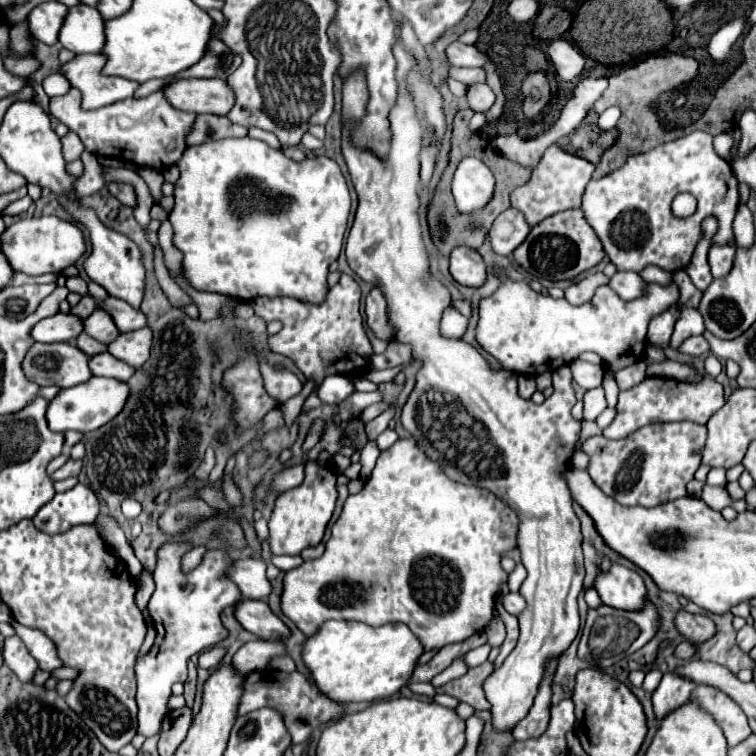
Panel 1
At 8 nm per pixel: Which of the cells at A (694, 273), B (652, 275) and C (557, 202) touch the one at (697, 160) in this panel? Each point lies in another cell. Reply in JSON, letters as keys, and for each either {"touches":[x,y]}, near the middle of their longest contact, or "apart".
{"A":{"touches":[691,258]},"B":{"touches":[659,267]},"C":{"touches":[583,192]}}

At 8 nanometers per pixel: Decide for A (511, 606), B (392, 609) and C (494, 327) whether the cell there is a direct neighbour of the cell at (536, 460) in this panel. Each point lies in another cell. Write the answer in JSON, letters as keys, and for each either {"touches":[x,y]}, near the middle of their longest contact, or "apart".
{"A":{"touches":[525,602]},"B":{"touches":[469,484]},"C":{"touches":[510,370]}}

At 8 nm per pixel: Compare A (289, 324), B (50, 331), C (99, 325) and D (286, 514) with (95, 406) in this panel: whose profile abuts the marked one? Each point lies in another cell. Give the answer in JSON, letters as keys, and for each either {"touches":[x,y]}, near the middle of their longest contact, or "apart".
{"A":"apart","B":"apart","C":"apart","D":"apart"}

